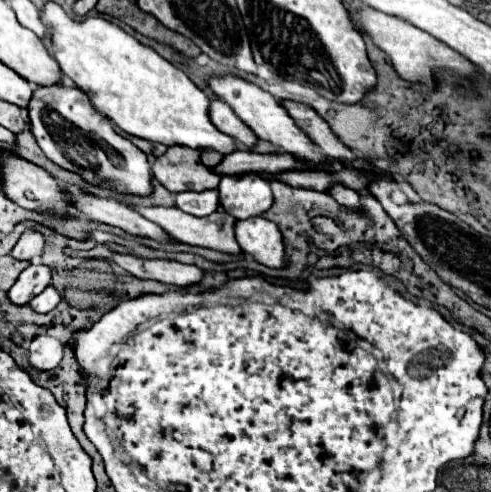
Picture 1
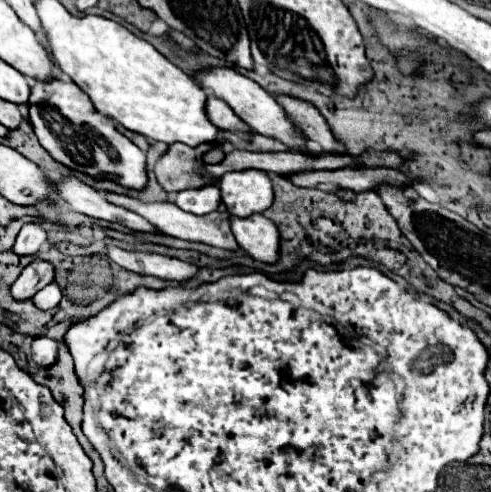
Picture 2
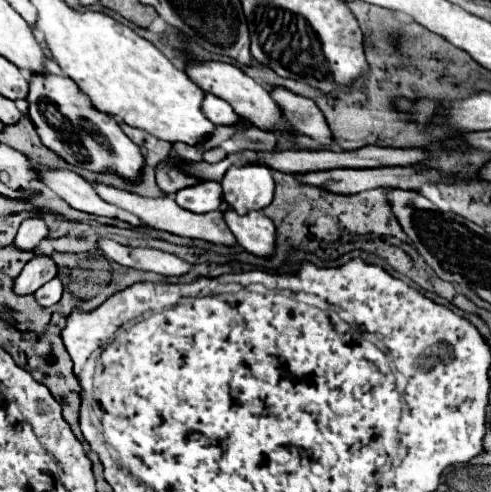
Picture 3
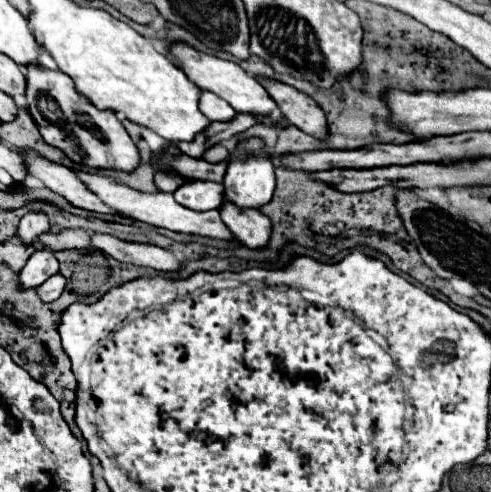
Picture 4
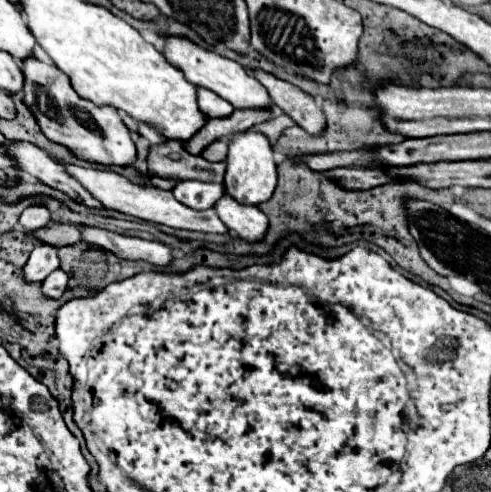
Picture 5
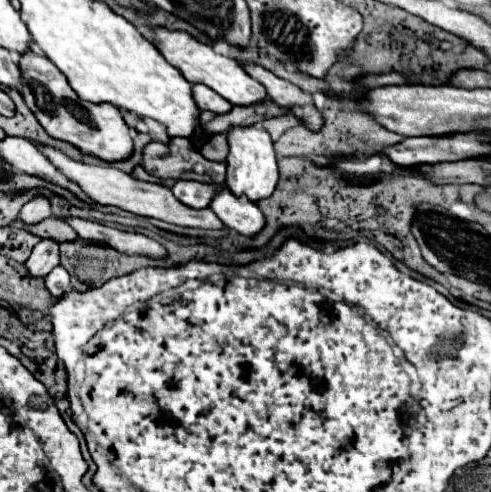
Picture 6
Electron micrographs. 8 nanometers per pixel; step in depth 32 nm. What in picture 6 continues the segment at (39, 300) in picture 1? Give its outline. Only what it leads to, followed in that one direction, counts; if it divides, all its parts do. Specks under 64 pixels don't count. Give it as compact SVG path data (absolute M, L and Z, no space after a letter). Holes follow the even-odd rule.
M58 264L58 266L46 276L46 288L50 290L52 296L60 296L60 292L64 292L64 290L70 288L70 274L68 274L68 270L66 270L62 264Z

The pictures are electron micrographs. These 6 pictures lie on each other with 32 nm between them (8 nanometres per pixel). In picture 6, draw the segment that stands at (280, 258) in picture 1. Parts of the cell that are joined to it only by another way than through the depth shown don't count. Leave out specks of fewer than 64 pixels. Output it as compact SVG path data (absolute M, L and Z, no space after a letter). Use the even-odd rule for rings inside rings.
M220 184L220 190L210 200L210 208L228 228L236 230L238 234L252 236L264 226L264 214L258 210L258 206L244 196L232 194L226 184Z

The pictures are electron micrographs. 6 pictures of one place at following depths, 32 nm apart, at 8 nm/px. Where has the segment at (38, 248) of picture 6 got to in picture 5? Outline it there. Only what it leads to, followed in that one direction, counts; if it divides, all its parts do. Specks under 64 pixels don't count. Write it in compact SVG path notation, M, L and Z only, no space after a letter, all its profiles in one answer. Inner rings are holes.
M42 242L32 250L32 254L24 266L24 278L28 282L42 282L52 270L58 268L58 262L60 262L58 248Z

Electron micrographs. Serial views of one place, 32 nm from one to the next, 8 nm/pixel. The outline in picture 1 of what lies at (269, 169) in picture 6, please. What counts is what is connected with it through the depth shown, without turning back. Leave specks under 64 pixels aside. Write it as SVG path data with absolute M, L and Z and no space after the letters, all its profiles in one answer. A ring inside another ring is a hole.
M258 172L222 176L218 192L220 204L236 220L264 214L272 206L270 180Z

